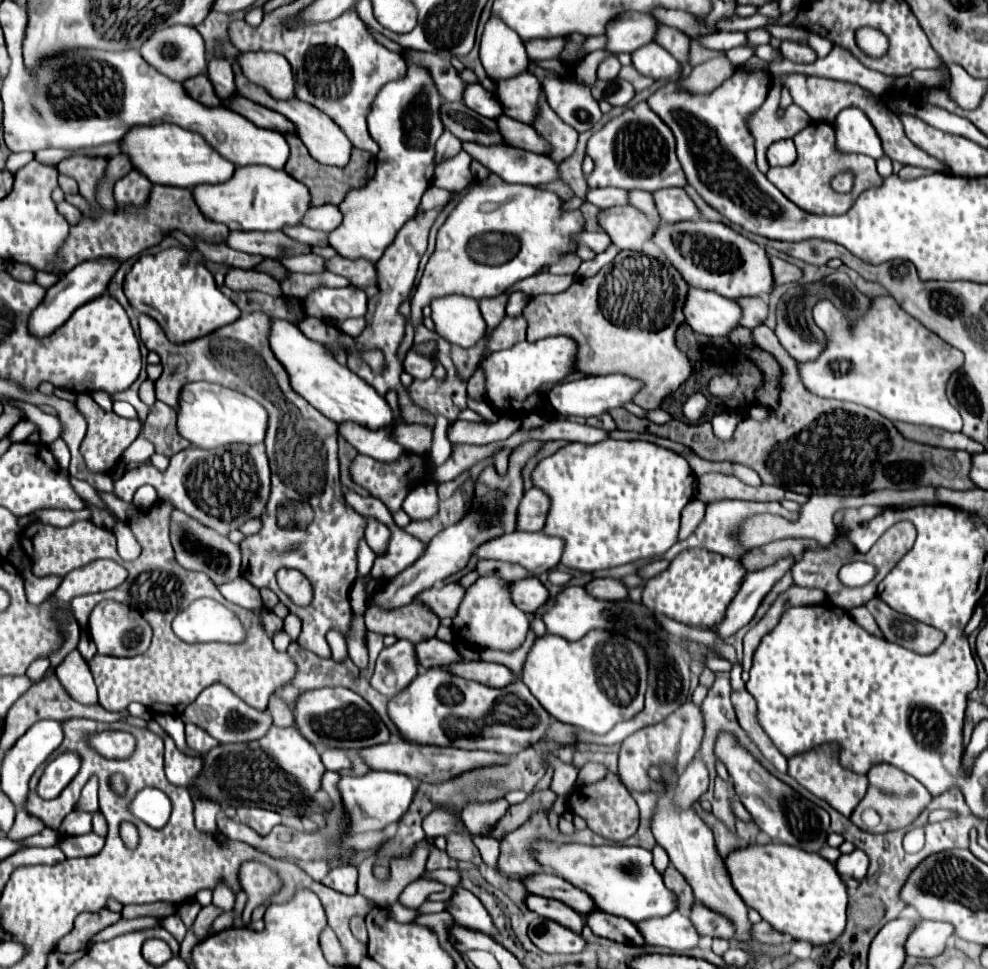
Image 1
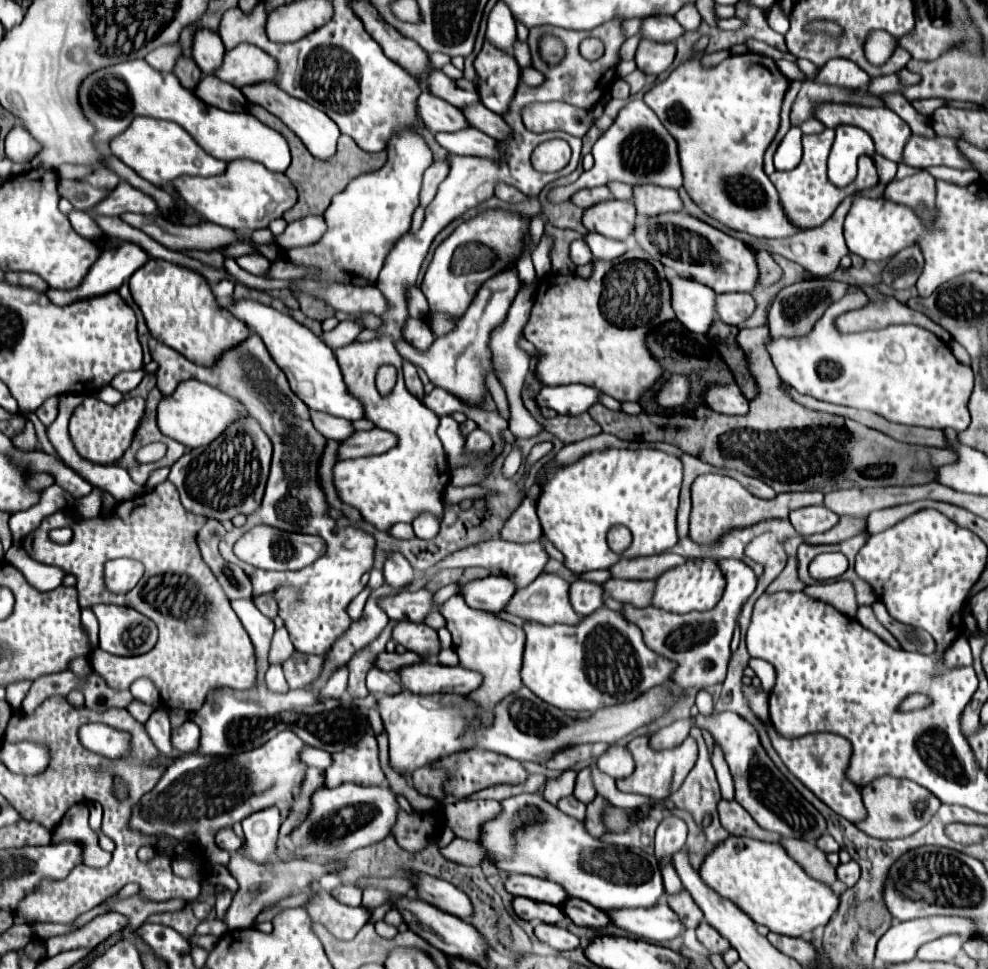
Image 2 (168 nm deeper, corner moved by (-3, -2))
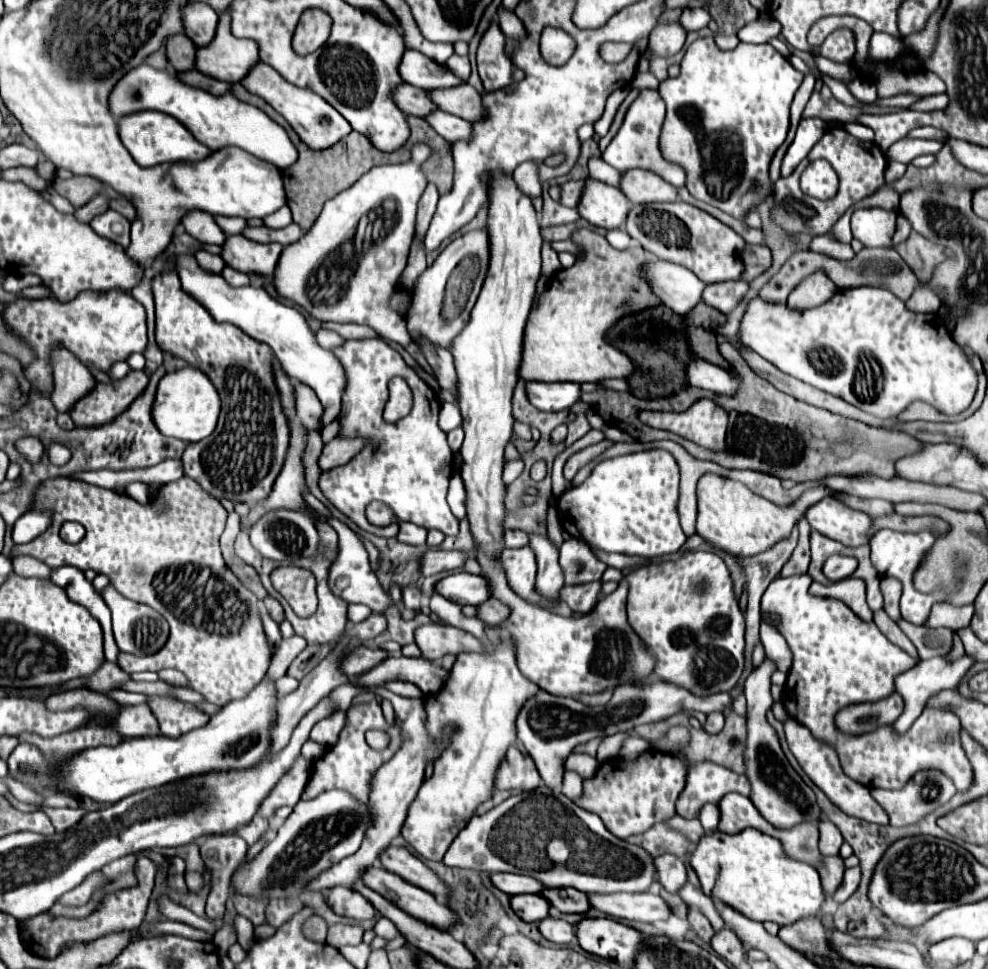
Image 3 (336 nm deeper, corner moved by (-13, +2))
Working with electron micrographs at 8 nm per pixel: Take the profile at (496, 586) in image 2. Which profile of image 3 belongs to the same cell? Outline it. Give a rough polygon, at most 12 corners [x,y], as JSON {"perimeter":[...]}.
{"perimeter":[[467,572],[441,578],[435,592],[479,606],[491,598],[485,578]]}

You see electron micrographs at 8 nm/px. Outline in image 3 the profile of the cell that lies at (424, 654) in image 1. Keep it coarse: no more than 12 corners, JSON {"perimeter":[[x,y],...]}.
{"perimeter":[[353,646],[345,674],[359,676],[389,654],[381,648]]}

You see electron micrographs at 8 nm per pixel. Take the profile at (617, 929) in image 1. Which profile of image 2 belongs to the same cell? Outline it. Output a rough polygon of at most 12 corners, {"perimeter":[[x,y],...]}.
{"perimeter":[[569,898],[563,912],[577,926],[611,926],[607,912]]}

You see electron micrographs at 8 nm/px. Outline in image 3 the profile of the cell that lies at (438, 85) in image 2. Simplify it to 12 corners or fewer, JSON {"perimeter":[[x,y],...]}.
{"perimeter":[[417,50],[399,62],[403,82],[423,90],[463,84]]}

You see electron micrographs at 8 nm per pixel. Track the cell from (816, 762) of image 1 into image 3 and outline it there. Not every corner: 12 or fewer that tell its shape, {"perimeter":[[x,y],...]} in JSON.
{"perimeter":[[795,720],[793,756],[839,810],[887,824],[869,790],[843,772],[837,752]]}

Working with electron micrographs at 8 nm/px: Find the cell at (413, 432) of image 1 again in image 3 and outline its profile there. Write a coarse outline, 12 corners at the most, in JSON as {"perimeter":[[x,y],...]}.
{"perimeter":[[335,438],[319,456],[325,470],[347,464],[363,448],[361,438]]}

